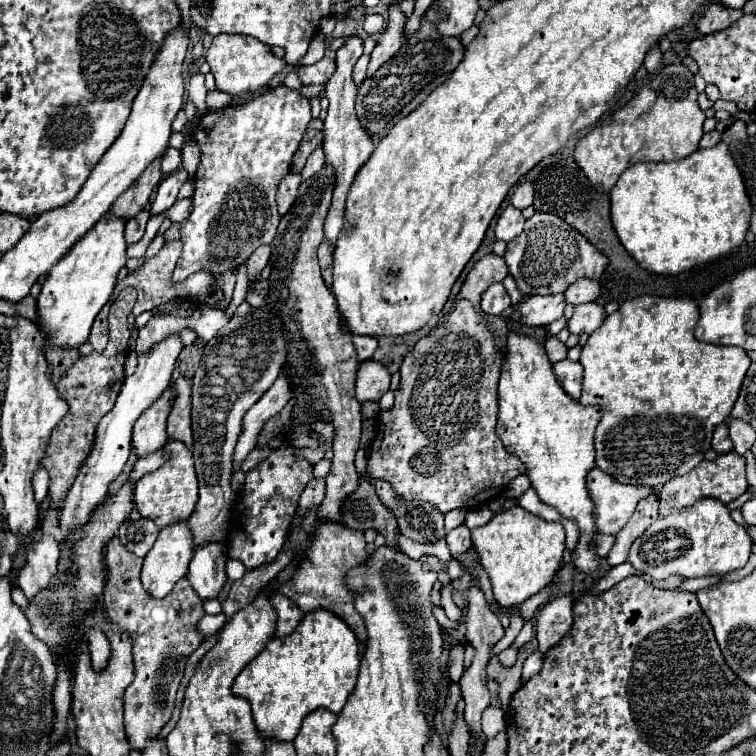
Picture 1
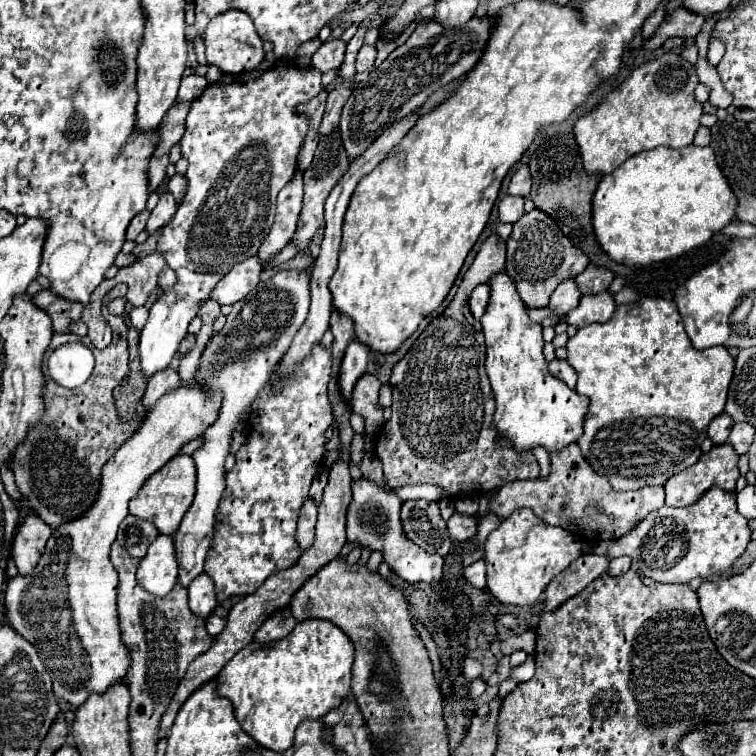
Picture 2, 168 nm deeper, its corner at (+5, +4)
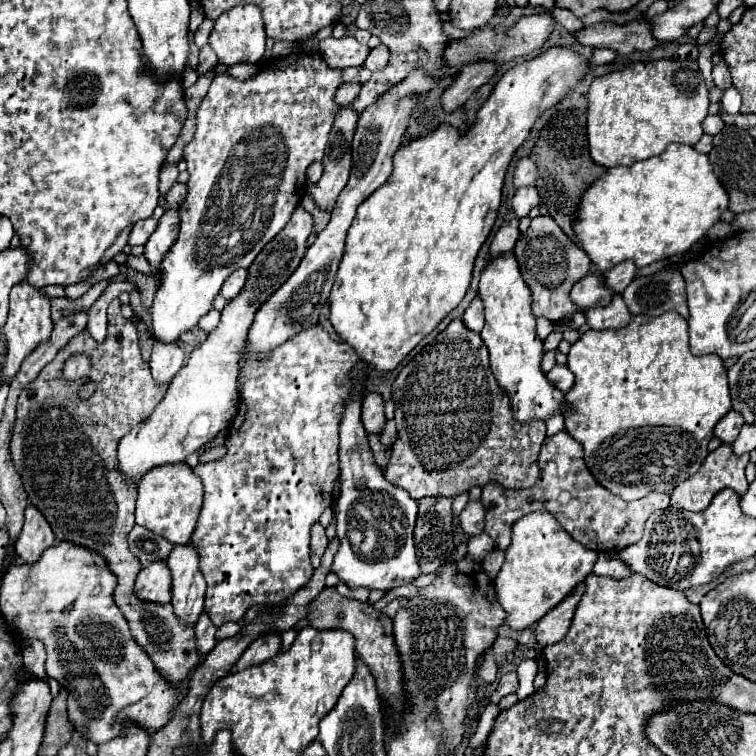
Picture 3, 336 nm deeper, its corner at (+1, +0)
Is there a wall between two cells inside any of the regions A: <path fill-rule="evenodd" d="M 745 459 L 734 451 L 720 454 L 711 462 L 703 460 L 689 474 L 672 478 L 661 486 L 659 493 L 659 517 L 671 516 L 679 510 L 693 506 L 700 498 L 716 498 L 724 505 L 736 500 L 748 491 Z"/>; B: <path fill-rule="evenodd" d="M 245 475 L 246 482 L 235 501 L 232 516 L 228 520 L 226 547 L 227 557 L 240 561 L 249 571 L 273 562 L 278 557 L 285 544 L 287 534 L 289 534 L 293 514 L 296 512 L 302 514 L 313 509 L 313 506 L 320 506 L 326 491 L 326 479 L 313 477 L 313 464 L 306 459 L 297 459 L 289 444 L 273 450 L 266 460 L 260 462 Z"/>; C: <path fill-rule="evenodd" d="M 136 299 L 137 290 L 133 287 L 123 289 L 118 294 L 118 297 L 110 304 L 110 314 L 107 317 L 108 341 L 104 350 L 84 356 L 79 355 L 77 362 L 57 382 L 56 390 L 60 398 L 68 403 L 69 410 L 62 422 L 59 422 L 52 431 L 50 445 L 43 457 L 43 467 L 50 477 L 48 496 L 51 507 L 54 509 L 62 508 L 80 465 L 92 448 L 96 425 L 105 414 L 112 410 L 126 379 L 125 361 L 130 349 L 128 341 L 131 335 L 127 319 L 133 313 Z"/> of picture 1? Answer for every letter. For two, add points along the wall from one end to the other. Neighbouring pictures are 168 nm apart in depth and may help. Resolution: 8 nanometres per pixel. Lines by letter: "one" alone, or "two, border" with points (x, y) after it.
A: one
B: two, border (312, 476), (301, 491), (297, 501), (297, 511)
C: one

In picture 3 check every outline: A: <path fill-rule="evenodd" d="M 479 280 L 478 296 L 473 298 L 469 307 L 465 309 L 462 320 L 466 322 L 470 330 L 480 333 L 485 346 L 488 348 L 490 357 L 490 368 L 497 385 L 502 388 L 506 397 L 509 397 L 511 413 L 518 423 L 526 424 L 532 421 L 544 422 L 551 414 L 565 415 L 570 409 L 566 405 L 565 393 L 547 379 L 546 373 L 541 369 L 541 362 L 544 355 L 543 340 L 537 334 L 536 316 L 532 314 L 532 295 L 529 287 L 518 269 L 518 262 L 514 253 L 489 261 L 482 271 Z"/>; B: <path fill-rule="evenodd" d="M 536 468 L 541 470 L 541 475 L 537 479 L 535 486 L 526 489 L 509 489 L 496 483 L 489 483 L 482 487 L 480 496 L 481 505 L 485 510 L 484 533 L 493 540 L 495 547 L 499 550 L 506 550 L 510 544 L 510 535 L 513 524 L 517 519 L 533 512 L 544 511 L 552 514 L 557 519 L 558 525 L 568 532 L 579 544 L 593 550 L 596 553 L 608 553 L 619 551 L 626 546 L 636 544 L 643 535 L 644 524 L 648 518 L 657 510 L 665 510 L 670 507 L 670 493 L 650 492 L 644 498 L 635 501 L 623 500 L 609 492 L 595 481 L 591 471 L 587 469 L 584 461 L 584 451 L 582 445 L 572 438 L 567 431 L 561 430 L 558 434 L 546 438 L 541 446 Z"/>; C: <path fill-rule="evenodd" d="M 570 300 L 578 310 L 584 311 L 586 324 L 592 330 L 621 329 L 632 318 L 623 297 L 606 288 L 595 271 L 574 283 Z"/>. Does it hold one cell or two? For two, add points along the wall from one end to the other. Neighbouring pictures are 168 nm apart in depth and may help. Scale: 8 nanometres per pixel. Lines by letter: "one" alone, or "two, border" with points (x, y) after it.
A: two, border (478, 296), (482, 300), (484, 310), (484, 324), (480, 332)
B: one
C: two, border (613, 292), (605, 305), (596, 305), (584, 311)

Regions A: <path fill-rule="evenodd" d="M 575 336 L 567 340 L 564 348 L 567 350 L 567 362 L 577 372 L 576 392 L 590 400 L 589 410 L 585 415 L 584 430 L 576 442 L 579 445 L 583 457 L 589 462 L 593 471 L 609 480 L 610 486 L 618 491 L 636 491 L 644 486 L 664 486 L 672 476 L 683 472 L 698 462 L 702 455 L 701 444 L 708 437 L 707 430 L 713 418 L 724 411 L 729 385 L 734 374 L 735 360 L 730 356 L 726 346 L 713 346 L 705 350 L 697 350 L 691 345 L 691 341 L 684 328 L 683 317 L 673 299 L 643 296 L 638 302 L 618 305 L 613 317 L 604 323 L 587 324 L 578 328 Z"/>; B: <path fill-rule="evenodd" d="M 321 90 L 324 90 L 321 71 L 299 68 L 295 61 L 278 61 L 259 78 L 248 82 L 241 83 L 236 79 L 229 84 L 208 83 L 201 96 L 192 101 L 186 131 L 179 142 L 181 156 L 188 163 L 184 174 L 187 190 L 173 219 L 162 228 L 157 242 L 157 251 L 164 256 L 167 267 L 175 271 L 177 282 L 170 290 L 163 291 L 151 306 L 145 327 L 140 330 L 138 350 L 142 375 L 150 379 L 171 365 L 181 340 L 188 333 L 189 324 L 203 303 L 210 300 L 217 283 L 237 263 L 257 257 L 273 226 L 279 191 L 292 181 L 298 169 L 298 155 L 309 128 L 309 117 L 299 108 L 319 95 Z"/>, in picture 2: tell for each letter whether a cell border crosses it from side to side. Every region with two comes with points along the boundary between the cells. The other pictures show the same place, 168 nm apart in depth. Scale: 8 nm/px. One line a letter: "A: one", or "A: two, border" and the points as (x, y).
A: one
B: one

